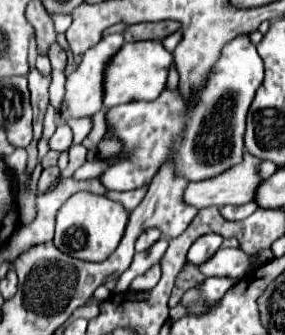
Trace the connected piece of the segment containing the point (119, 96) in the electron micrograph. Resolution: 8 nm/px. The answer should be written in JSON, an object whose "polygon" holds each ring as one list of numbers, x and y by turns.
{"polygon":[[137,41,125,43,121,51,109,59,105,65,105,97,103,107,115,107,131,101,153,101,167,85,167,73,173,63,173,55,165,51,161,41]]}

